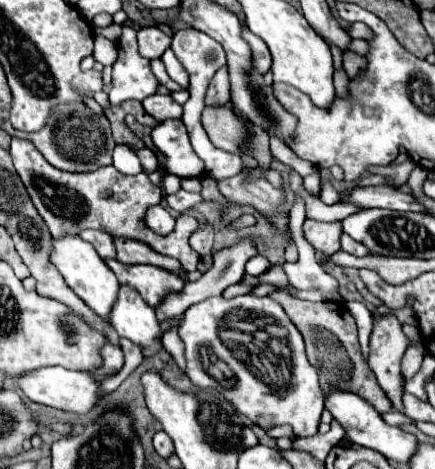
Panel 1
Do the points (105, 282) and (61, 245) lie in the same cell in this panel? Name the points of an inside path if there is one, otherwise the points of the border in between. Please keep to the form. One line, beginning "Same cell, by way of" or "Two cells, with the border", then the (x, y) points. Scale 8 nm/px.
Same cell, by way of (85, 267)

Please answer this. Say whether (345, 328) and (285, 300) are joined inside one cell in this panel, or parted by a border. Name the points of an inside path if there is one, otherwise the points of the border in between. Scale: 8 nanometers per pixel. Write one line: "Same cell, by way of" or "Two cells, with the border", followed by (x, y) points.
Same cell, by way of (315, 320)

